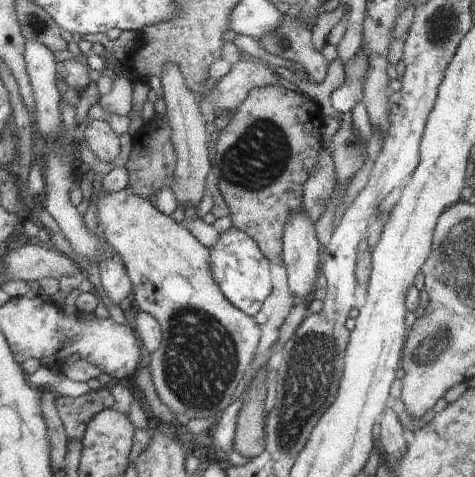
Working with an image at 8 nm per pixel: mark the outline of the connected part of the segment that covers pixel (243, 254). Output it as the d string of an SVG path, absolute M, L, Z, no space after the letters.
M231 227L209 249L210 269L217 286L225 298L246 315L253 317L260 311L262 303L273 292L270 271L272 263L260 251L257 243L246 232Z

